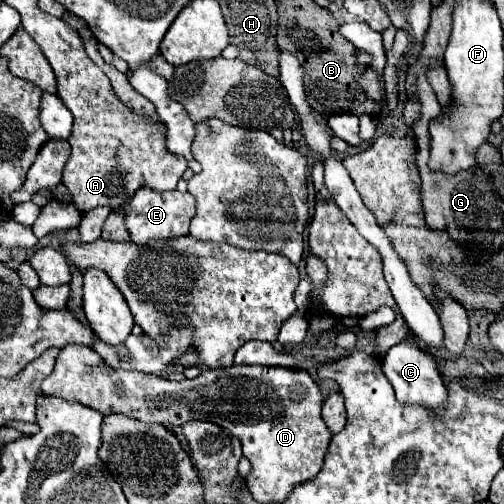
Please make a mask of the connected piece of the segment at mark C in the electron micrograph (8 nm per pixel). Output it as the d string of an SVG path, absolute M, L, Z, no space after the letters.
M412 338L392 346L386 352L384 360L382 360L382 368L384 368L386 378L394 386L398 402L402 402L402 404L420 404L420 406L424 406L428 410L444 408L448 392L446 392L446 386L444 386L442 378L440 378L436 362L434 362L434 358L430 354L422 352Z

